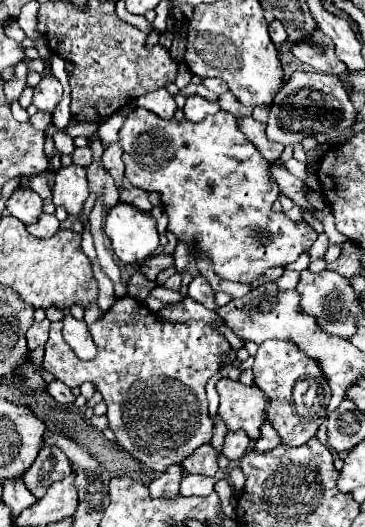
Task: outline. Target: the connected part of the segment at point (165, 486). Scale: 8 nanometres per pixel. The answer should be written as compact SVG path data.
M175 465L169 467L161 477L157 477L151 485L149 485L149 495L153 499L177 499L179 495L179 481L181 481L181 473L183 467Z

